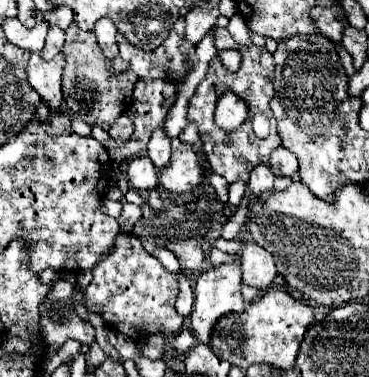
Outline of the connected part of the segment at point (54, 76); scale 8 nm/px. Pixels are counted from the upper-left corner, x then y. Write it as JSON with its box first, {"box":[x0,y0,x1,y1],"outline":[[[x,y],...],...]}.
{"box":[27,53,65,113],"outline":[[[33,53],[27,67],[27,79],[29,85],[39,93],[41,101],[47,105],[51,113],[57,113],[61,109],[61,75],[65,67],[65,57],[59,53],[51,61],[43,61],[39,53]]]}

